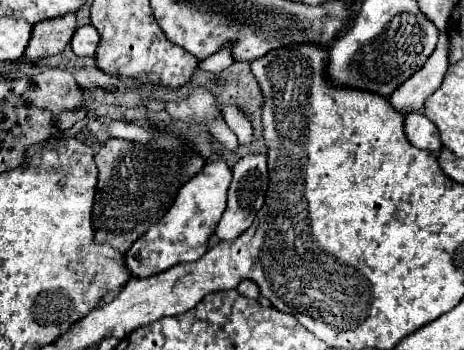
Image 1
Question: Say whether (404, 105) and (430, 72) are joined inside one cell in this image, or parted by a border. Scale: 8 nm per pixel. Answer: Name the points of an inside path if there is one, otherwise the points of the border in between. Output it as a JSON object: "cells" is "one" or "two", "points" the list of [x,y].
{"cells":"one","points":[[414,96]]}

